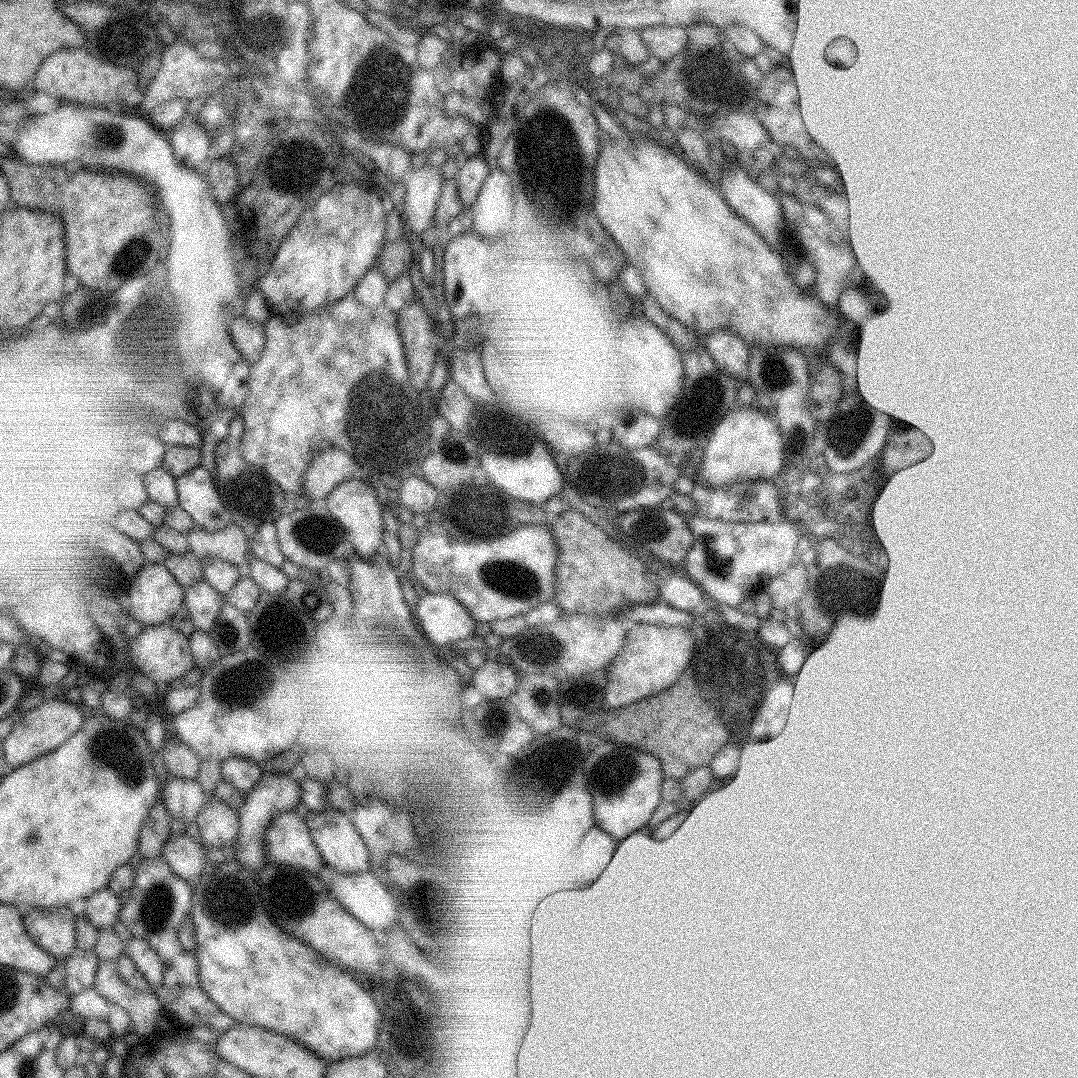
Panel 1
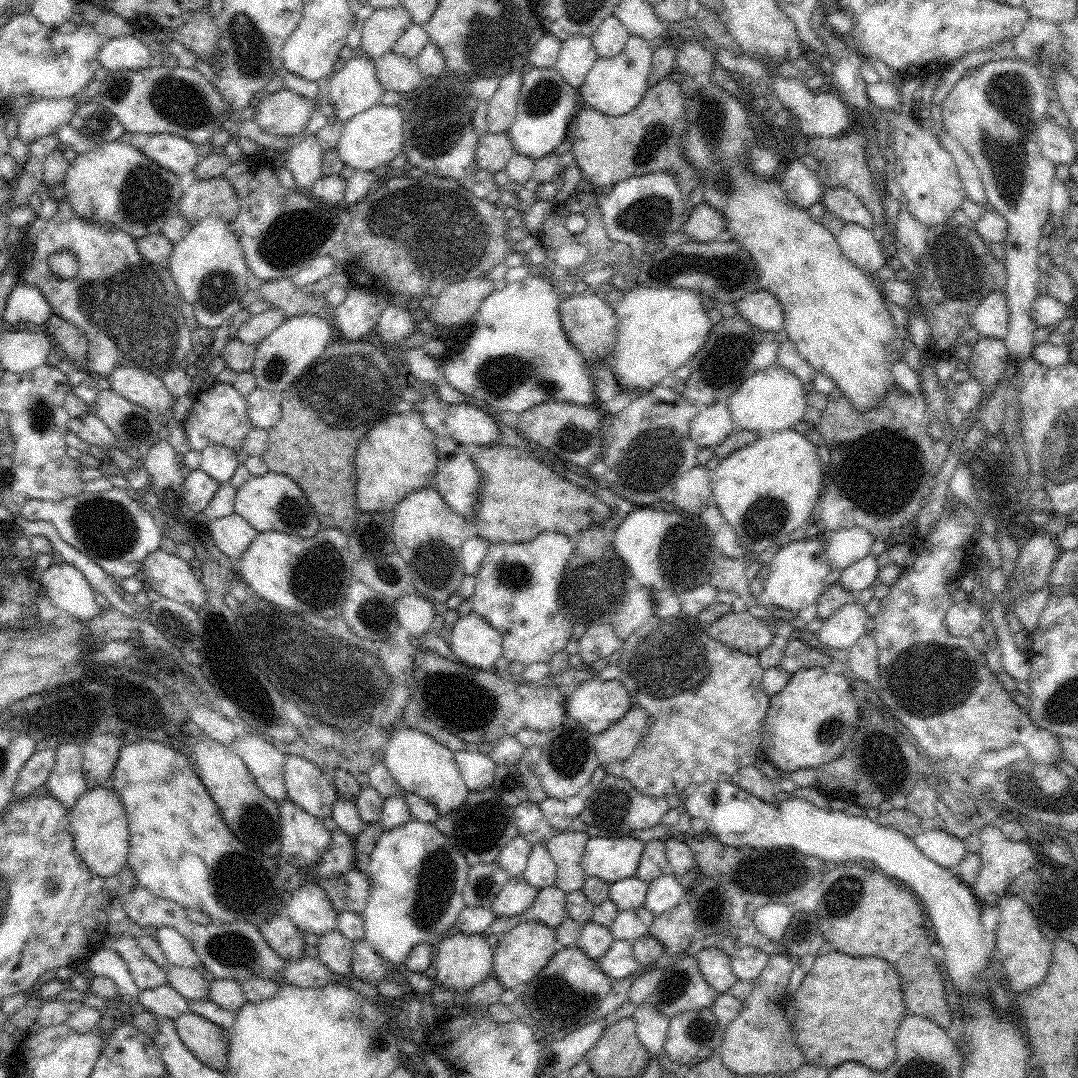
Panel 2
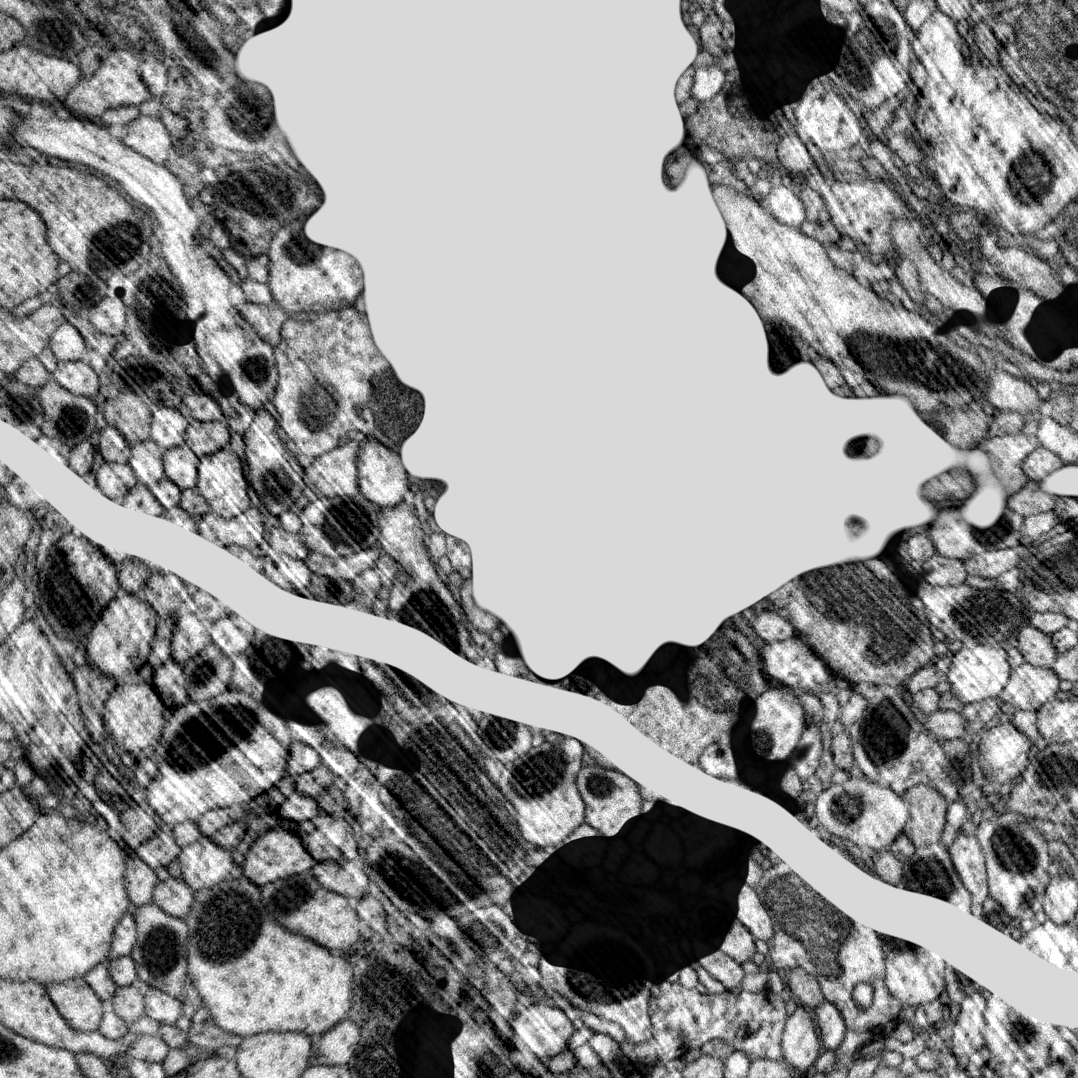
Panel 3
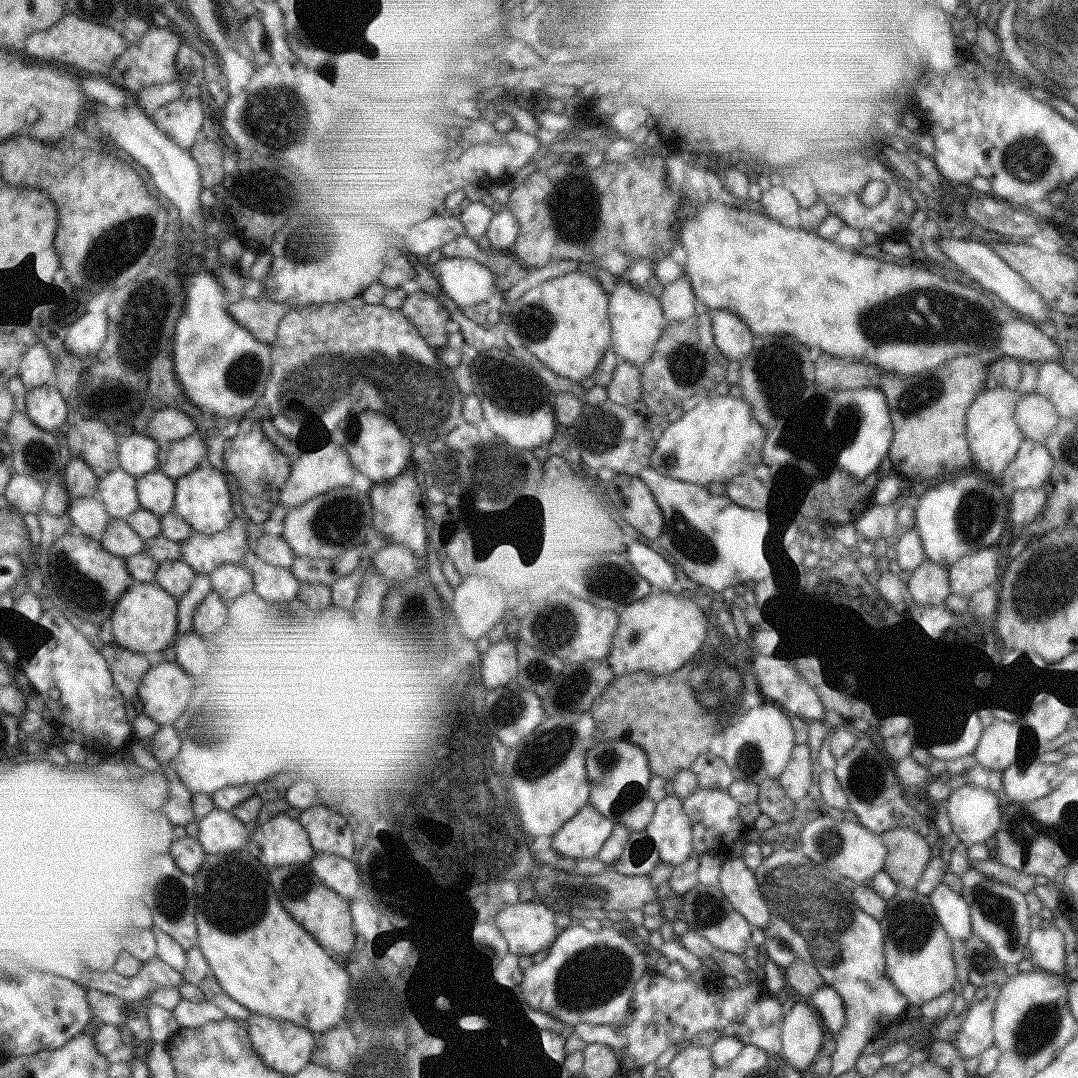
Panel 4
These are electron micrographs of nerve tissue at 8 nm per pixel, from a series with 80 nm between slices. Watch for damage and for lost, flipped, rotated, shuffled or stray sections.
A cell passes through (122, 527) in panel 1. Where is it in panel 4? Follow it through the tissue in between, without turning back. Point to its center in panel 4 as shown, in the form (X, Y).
(120, 540)

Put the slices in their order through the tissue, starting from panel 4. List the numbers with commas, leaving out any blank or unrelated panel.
4, 3, 2, 1

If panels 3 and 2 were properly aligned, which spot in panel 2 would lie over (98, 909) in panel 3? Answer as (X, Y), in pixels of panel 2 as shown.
(297, 1019)

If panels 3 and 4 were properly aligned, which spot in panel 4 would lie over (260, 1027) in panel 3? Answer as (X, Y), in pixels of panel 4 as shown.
(264, 1010)

